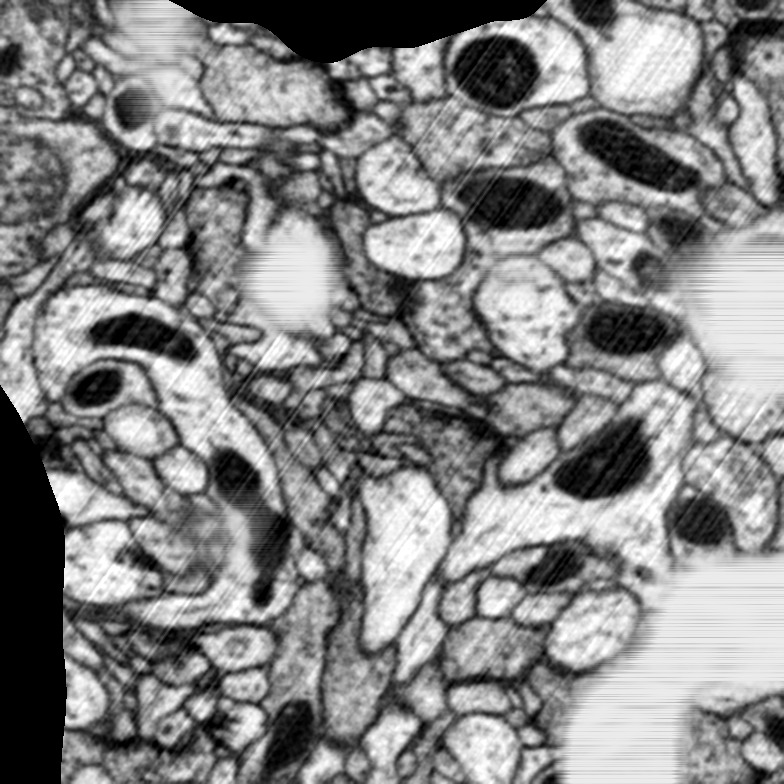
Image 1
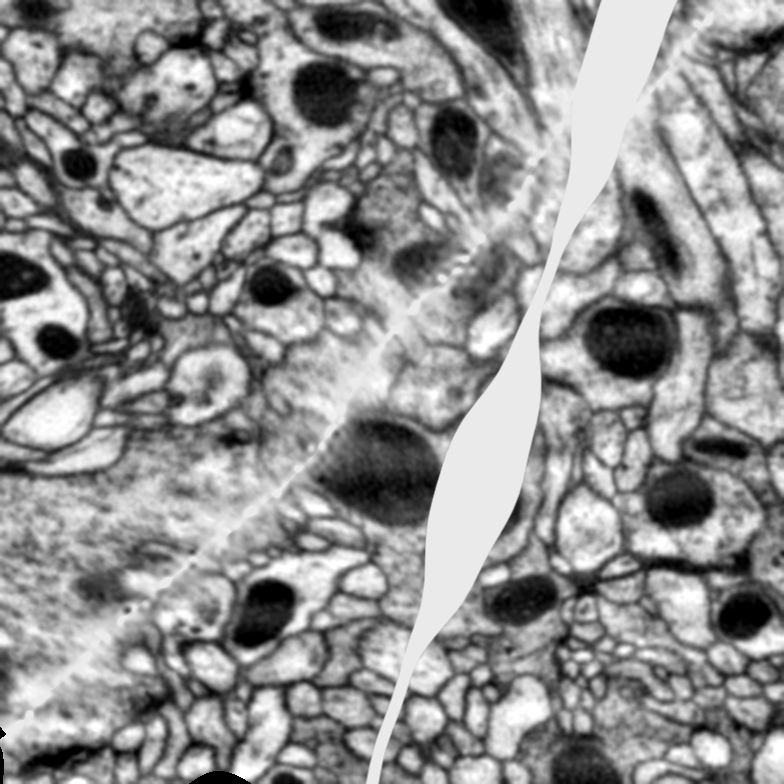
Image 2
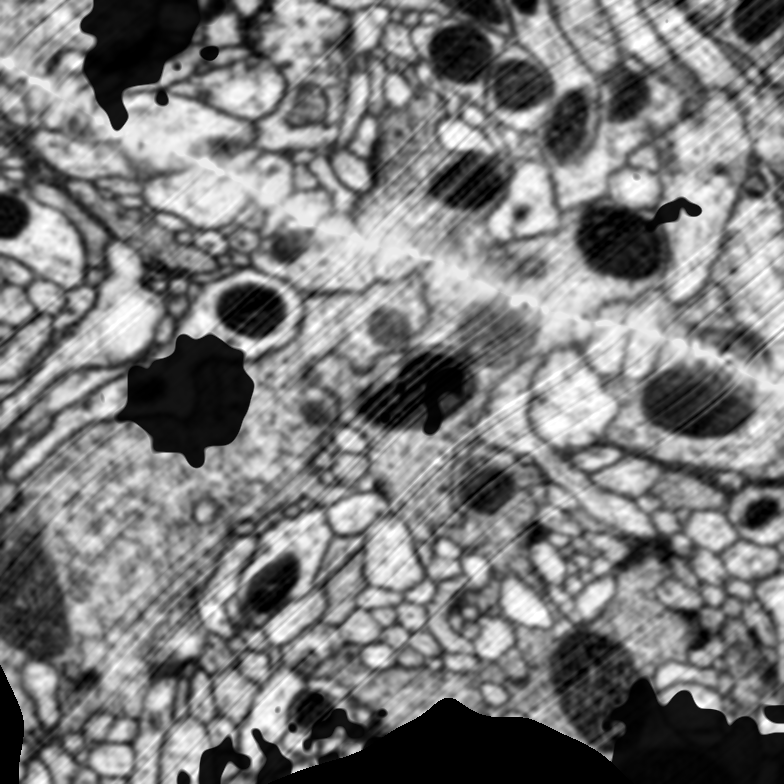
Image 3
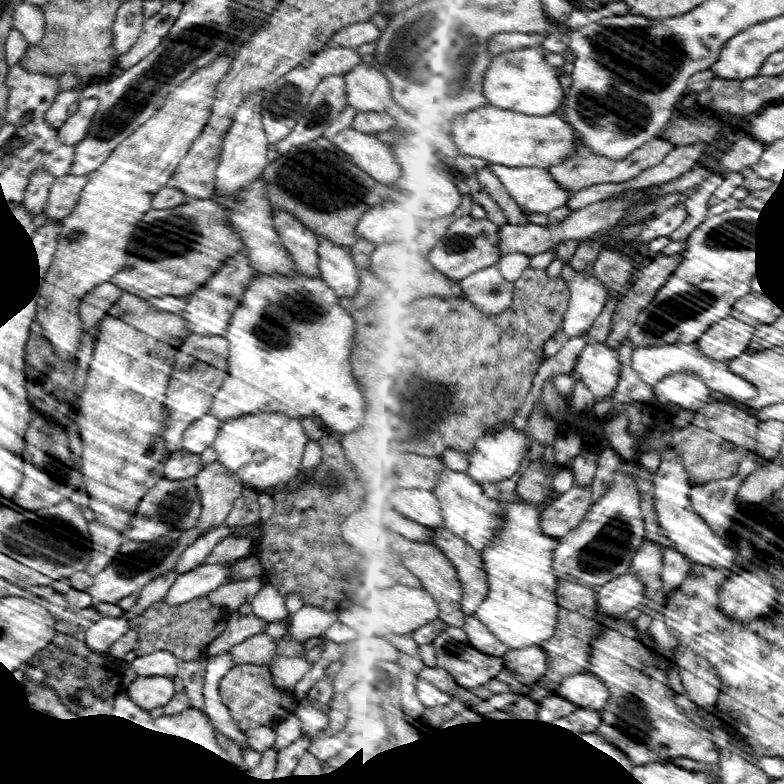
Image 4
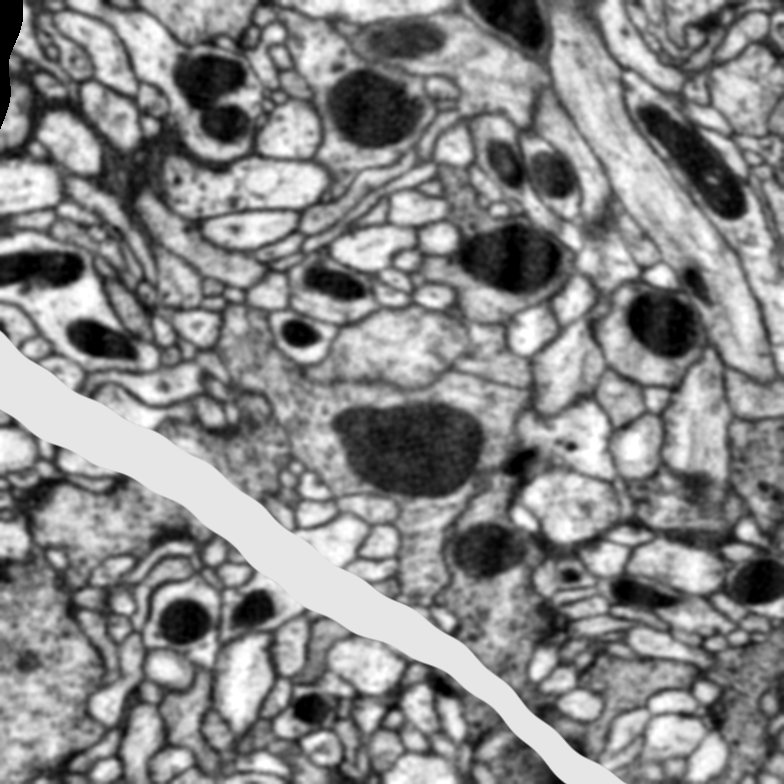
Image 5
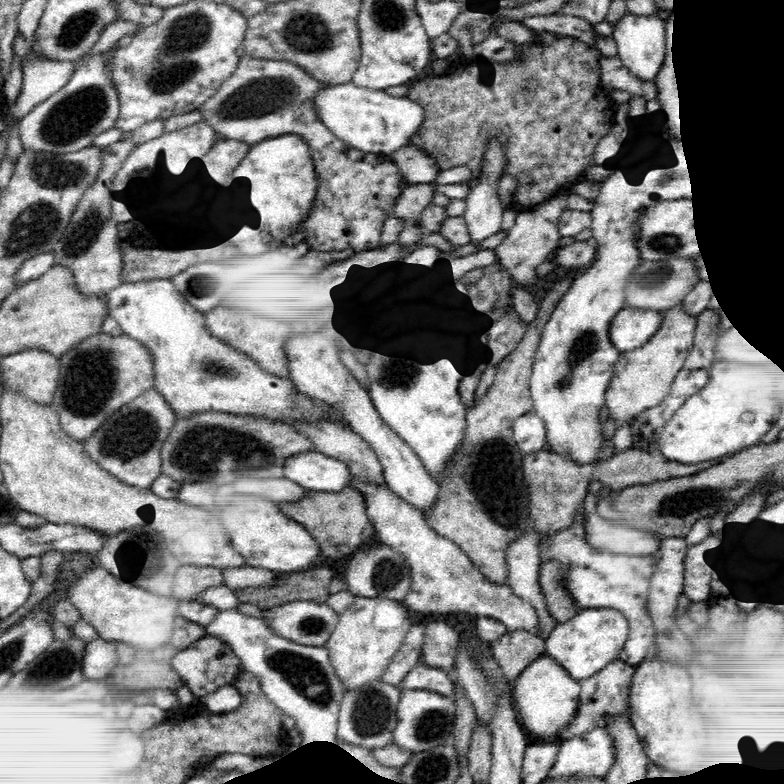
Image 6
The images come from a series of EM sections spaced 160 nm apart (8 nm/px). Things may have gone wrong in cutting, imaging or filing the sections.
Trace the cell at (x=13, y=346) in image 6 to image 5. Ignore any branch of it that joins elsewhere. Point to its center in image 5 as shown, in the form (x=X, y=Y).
(x=654, y=332)

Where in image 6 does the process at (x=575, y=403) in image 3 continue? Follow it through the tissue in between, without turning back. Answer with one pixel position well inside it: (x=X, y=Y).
(x=264, y=539)

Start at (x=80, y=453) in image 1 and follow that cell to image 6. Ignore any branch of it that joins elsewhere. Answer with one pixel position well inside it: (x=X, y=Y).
(x=701, y=355)

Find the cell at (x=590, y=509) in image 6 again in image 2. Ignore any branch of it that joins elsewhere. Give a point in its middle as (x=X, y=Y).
(x=211, y=665)

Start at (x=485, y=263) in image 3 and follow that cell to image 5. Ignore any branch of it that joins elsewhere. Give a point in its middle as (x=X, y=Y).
(x=506, y=265)

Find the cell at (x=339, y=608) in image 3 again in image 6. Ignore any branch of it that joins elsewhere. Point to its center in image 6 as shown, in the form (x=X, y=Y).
(x=338, y=522)

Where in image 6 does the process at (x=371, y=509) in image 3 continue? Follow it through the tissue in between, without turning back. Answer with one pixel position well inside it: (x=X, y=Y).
(x=314, y=472)

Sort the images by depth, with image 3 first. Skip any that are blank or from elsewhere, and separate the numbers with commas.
3, 2, 5, 4, 1, 6

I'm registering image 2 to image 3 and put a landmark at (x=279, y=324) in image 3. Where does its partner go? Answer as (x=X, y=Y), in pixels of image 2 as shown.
(x=243, y=388)

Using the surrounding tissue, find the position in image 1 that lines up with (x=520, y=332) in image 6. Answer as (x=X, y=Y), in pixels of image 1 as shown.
(x=304, y=468)

